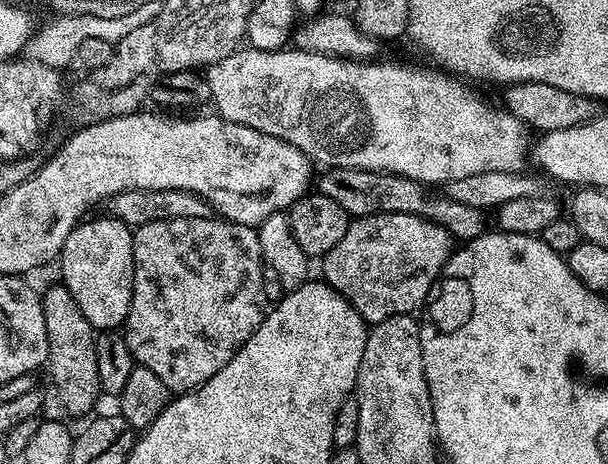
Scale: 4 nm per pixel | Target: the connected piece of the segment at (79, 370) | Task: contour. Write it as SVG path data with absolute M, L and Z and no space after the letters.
M64 284L56 285L47 287L41 294L43 324L47 324L49 349L47 371L53 377L57 398L65 405L66 412L85 414L103 398L99 384L99 359L95 357L99 334L87 320L87 316L83 316L79 304L75 304L75 296L71 296Z

